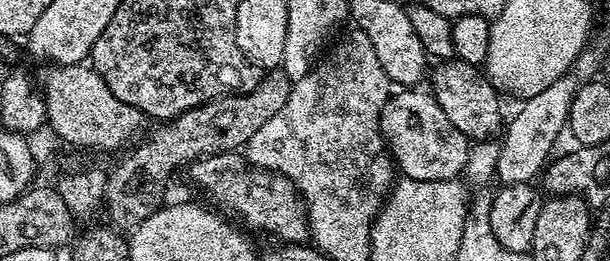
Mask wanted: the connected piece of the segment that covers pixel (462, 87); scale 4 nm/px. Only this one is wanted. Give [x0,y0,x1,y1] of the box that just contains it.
[431,58,503,142]

